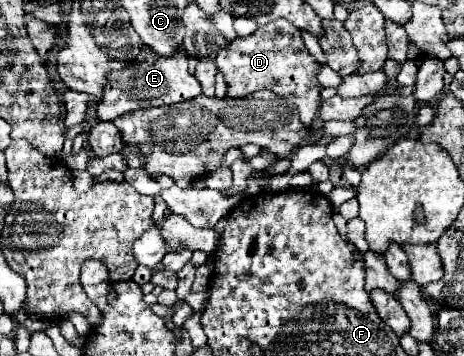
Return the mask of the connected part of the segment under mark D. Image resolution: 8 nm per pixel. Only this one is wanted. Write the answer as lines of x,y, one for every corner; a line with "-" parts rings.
279,21
279,27
271,25
267,31
261,29
261,31
255,31
253,35
249,35
249,37
243,37
243,39
239,37
239,39
231,41
229,47
225,47
217,53
215,63
225,77
227,97
247,97
247,95
251,95
255,91
261,91
261,89
273,89
277,95
293,101
299,107
303,125
311,125
311,121
315,119
315,113
317,113
319,101
321,101
321,89
323,89
319,79
317,79
319,63
307,51
307,47
303,43
303,37
301,37
301,31
295,25
291,25
289,21

